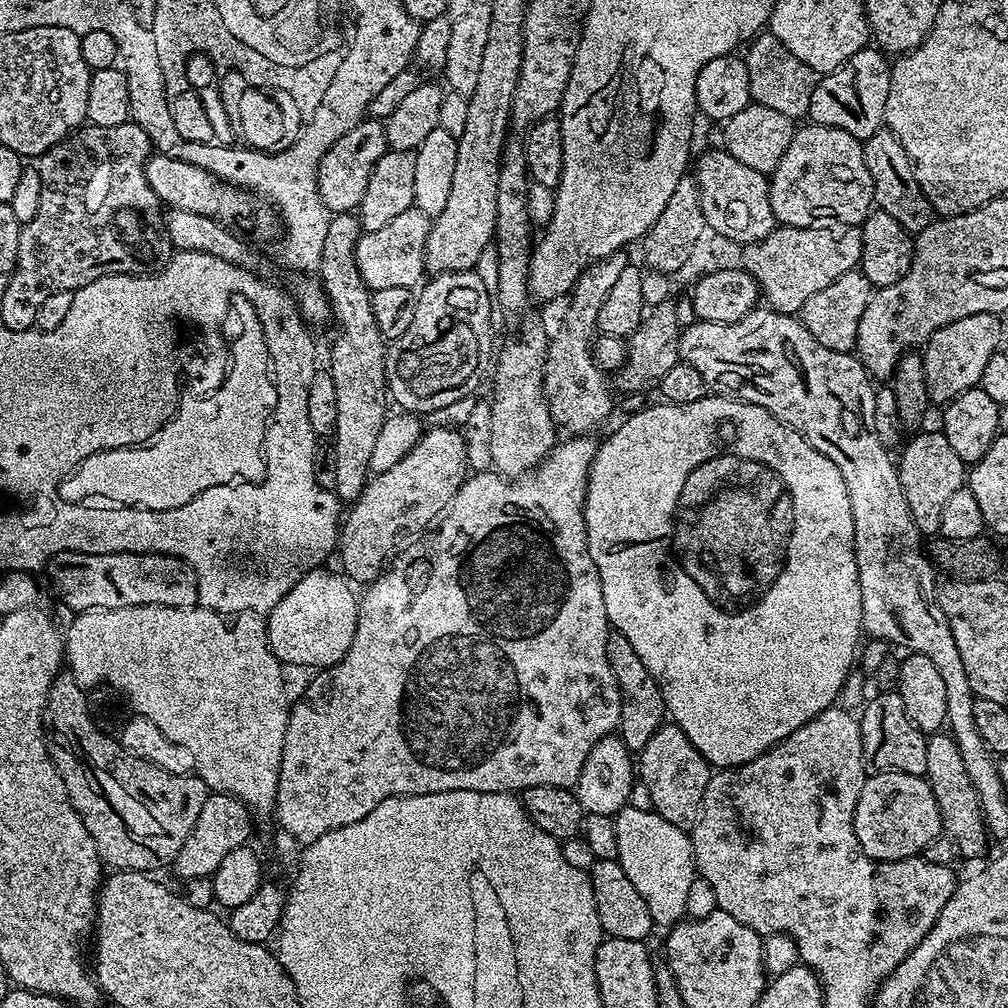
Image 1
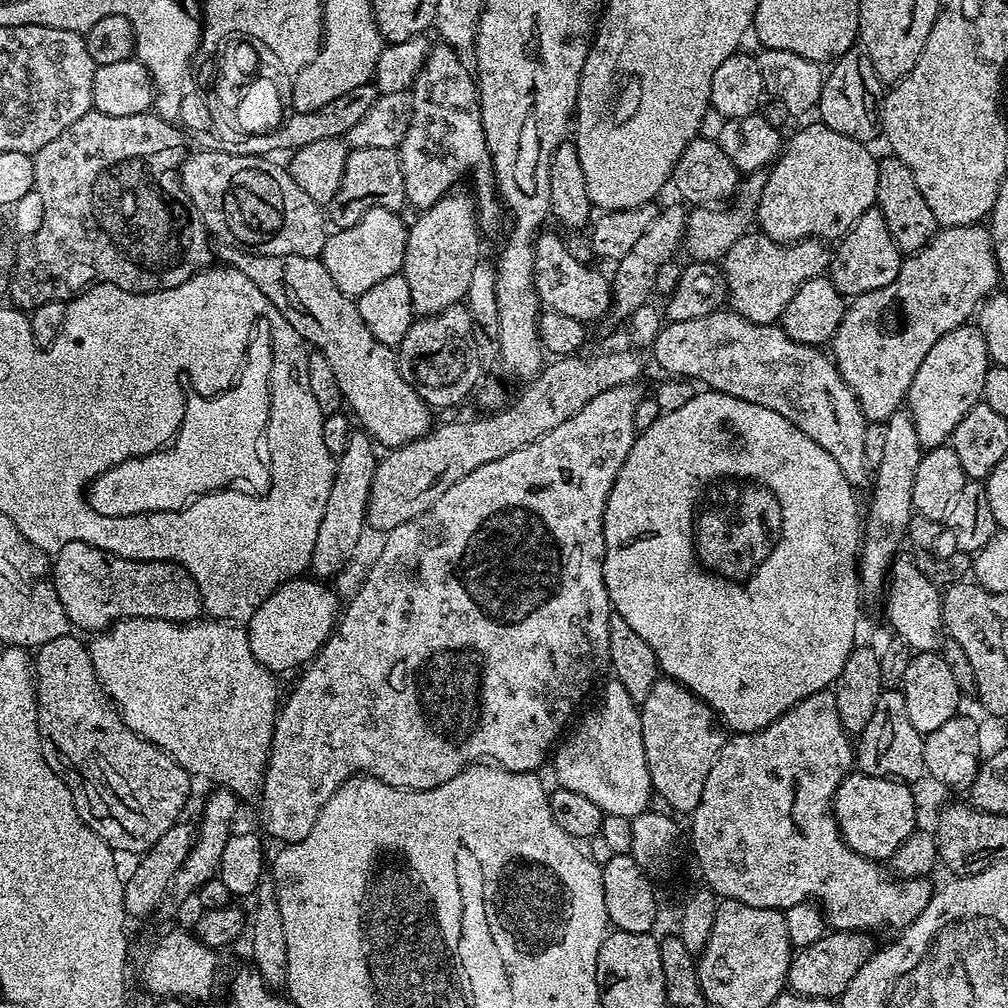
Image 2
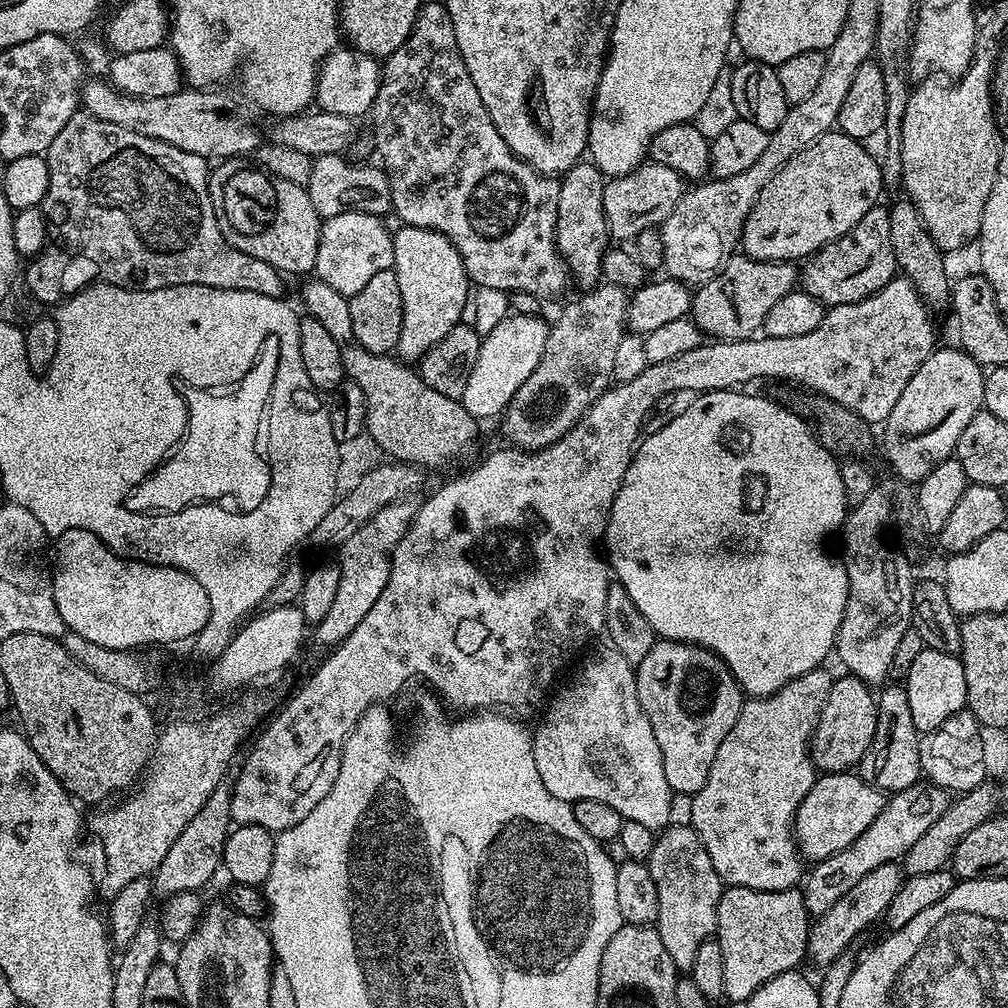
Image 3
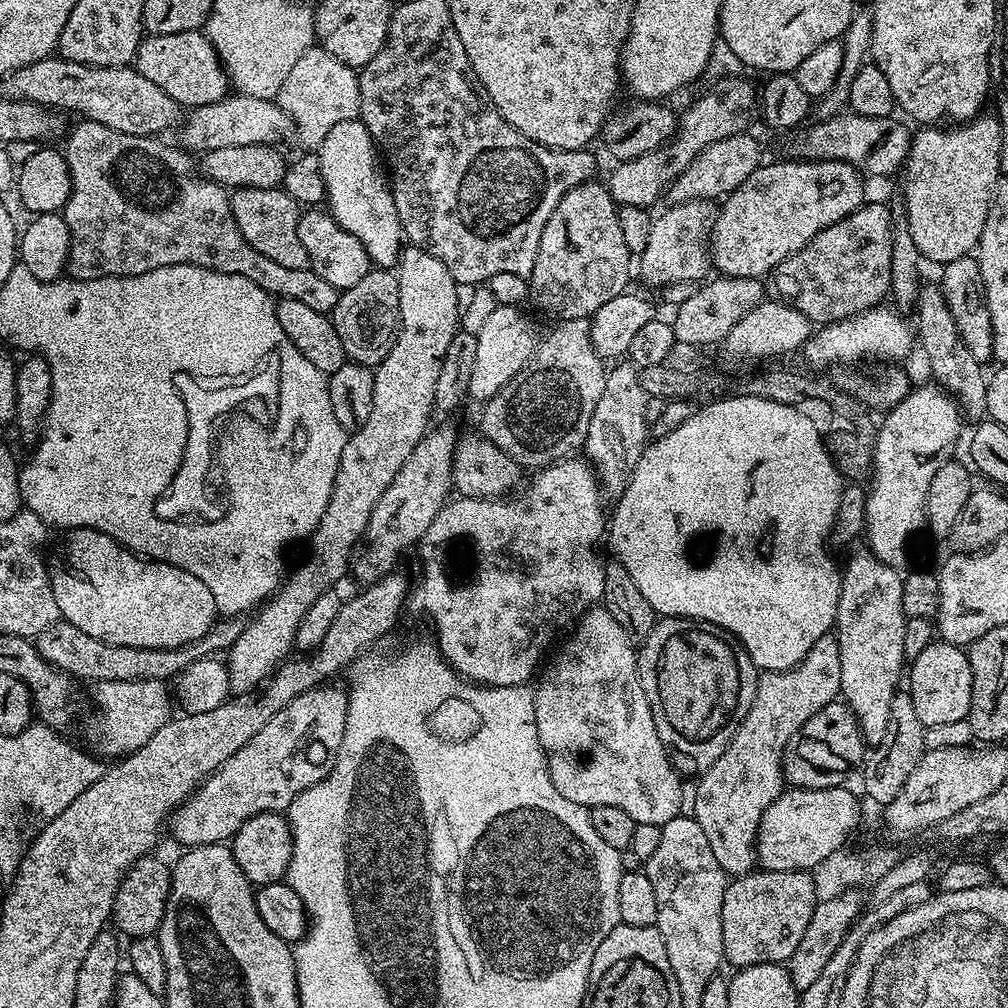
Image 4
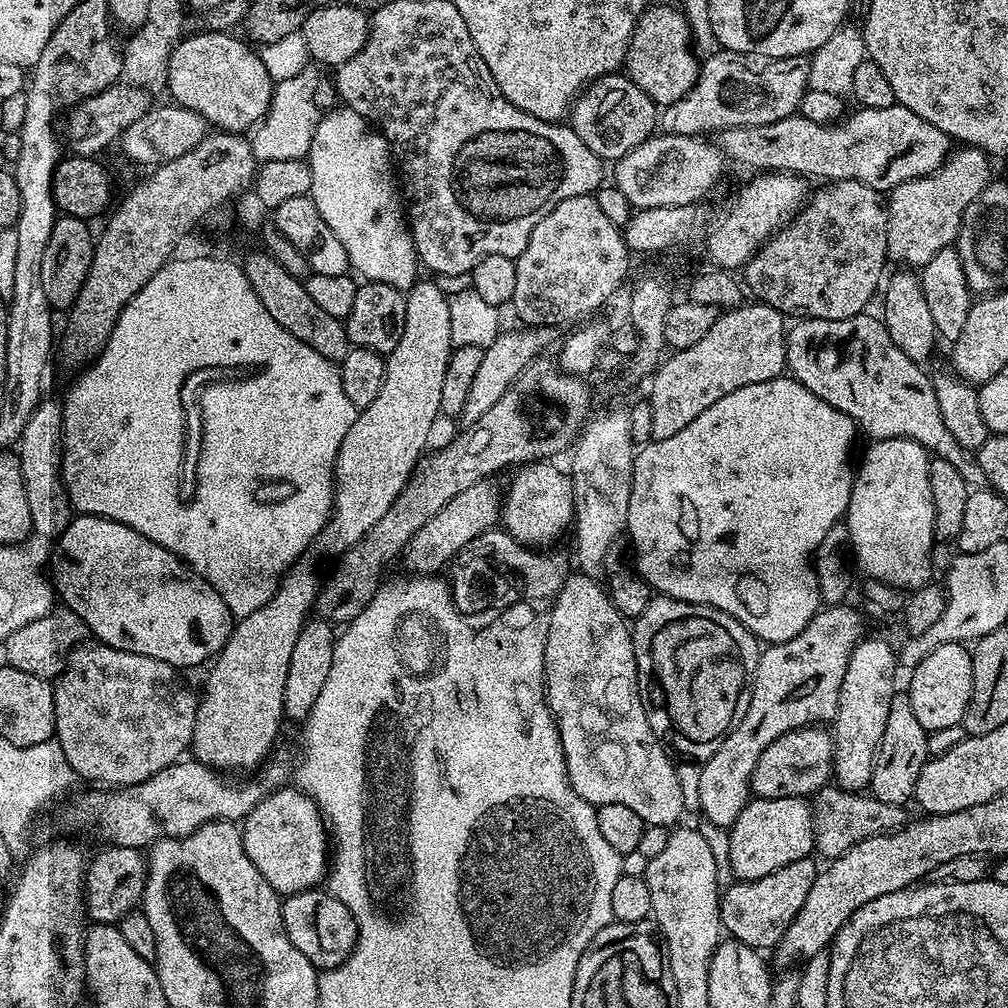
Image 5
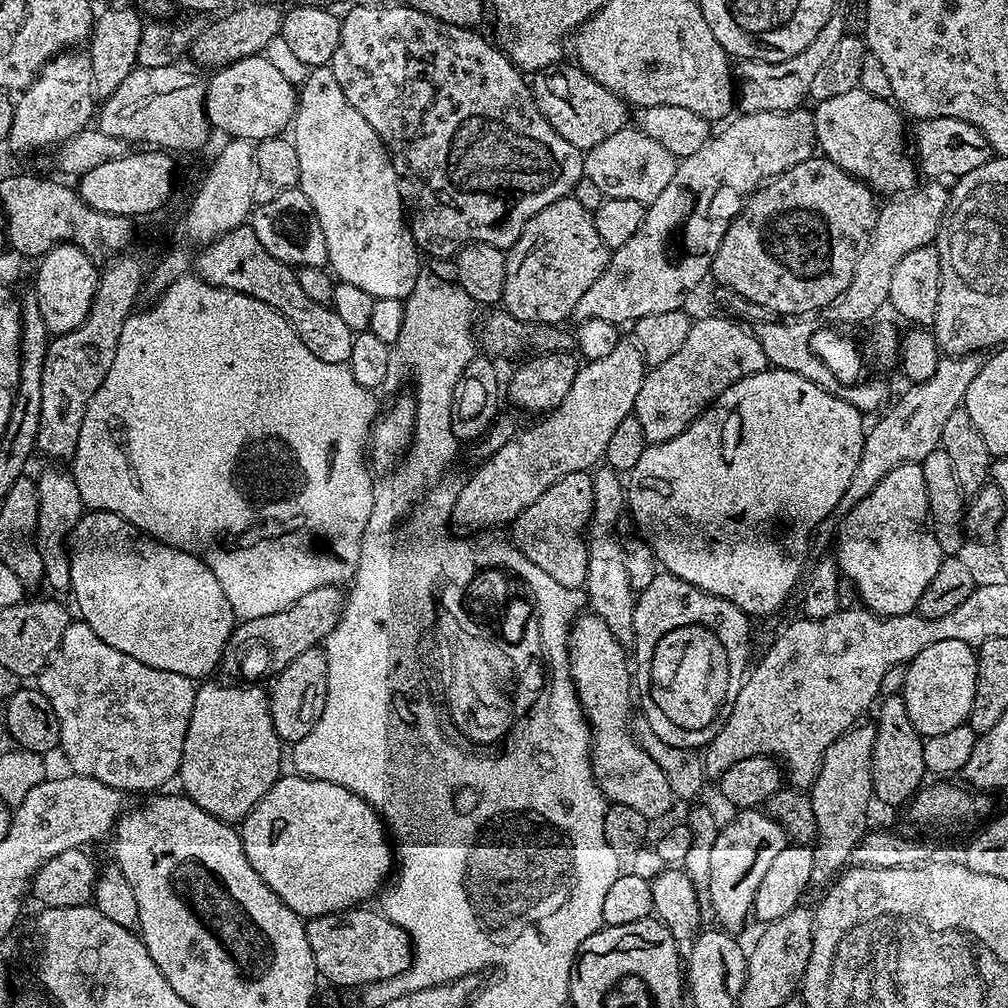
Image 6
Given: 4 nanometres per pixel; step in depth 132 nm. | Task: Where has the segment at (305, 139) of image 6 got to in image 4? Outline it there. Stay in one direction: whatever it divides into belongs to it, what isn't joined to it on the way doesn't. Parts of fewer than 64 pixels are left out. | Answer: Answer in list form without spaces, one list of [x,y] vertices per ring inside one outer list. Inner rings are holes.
[[[359,118],[340,122],[334,126],[318,149],[322,178],[326,193],[326,208],[344,230],[350,230],[362,246],[366,246],[368,257],[377,268],[395,269],[400,262],[400,253],[405,247],[404,227],[398,218],[398,206],[394,206],[394,194],[389,173],[382,163],[381,153],[376,146],[376,139],[366,130]]]

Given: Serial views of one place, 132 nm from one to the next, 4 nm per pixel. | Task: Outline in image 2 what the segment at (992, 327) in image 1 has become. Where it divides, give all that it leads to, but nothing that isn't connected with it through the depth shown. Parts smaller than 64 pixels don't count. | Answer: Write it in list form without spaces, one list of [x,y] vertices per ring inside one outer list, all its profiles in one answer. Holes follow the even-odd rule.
[[[971,323],[942,334],[934,342],[930,354],[926,354],[914,382],[910,382],[906,411],[914,422],[914,434],[918,436],[921,449],[938,448],[949,443],[952,431],[966,418],[966,414],[981,403],[982,386],[990,367],[986,338],[979,327]]]

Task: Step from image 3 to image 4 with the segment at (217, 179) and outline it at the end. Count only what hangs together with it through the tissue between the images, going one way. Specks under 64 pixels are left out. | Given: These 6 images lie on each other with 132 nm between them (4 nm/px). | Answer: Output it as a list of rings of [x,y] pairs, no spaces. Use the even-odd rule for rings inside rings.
[[[238,188],[231,193],[232,213],[242,230],[242,236],[258,250],[266,254],[278,266],[286,266],[290,270],[302,270],[308,267],[308,255],[298,239],[298,222],[302,211],[290,194],[279,188]]]

